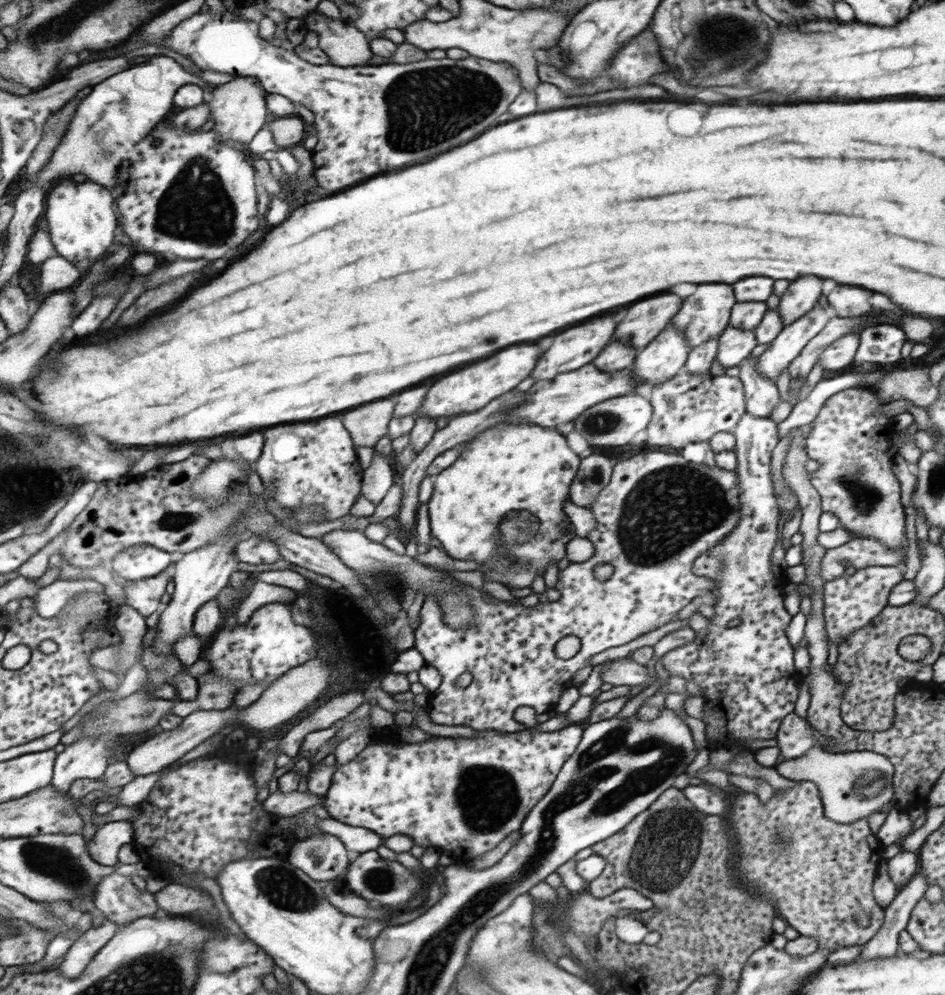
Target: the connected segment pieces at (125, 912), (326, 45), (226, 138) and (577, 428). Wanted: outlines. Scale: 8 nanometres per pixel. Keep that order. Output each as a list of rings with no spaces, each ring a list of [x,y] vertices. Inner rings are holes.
[[[109,874],[97,887],[94,904],[121,928],[143,917],[159,917],[164,913],[157,906],[155,896],[140,889],[131,877]]]
[[[316,7],[304,19],[307,28],[318,35],[319,48],[331,57],[332,65],[367,65],[367,60],[373,58],[371,40],[354,24],[329,18]]]
[[[236,77],[228,83],[218,85],[209,102],[210,119],[214,122],[211,129],[217,131],[218,137],[229,146],[246,146],[261,128],[267,127],[265,122],[270,120],[271,114],[265,100],[266,94],[262,82],[253,77]]]
[[[633,392],[633,396],[623,395],[608,398],[607,401],[601,401],[591,408],[585,409],[579,417],[573,420],[572,430],[585,438],[589,446],[621,446],[621,442],[625,446],[639,430],[643,430],[650,424],[649,418],[652,418],[649,402],[641,396],[637,396],[637,392]]]

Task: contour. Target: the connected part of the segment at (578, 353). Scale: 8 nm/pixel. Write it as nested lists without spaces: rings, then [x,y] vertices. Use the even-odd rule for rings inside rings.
[[[601,316],[601,318],[595,318],[593,322],[585,322],[581,326],[575,326],[575,328],[569,328],[561,334],[557,334],[551,342],[551,346],[541,354],[541,362],[537,362],[537,370],[533,370],[533,378],[535,380],[549,380],[561,372],[571,372],[571,370],[577,370],[581,368],[583,364],[591,362],[599,350],[611,340],[615,335],[615,322],[611,316]]]

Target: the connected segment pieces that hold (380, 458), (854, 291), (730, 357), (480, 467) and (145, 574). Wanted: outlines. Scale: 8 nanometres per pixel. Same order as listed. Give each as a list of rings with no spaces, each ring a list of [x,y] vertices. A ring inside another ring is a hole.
[[[374,449],[370,466],[364,470],[362,494],[378,506],[394,484],[392,460]]]
[[[835,286],[835,288],[826,296],[827,304],[835,310],[835,317],[861,317],[861,314],[867,314],[871,310],[867,304],[867,296],[871,296],[869,290],[855,288],[855,286]]]
[[[729,325],[718,337],[715,360],[725,369],[737,366],[755,348],[752,330],[739,330]]]
[[[527,423],[521,424],[521,426],[501,425],[501,428],[489,427],[489,430],[485,429],[478,432],[470,441],[468,441],[468,443],[465,443],[465,446],[466,447],[460,452],[459,456],[457,456],[455,462],[432,479],[434,488],[431,498],[428,501],[432,534],[441,541],[444,552],[451,558],[456,558],[457,560],[473,560],[477,562],[480,566],[477,570],[482,572],[482,578],[486,581],[499,582],[505,587],[508,586],[516,589],[530,587],[530,590],[536,594],[543,593],[545,584],[542,576],[545,571],[545,567],[548,565],[550,560],[554,560],[556,563],[560,558],[562,558],[564,556],[563,545],[571,537],[575,537],[573,532],[573,518],[569,518],[569,514],[565,514],[565,501],[571,501],[569,497],[569,490],[571,490],[573,478],[575,478],[577,470],[580,466],[580,457],[577,454],[577,450],[573,450],[573,446],[569,446],[569,438],[565,438],[565,434],[561,434],[561,430],[551,427],[543,428],[542,426],[535,426],[535,424]],[[525,510],[529,510],[529,512],[533,514],[535,528],[512,530],[515,529],[515,523],[531,519],[531,514]]]
[[[143,543],[124,548],[108,567],[127,581],[138,581],[159,576],[171,563],[169,551]]]

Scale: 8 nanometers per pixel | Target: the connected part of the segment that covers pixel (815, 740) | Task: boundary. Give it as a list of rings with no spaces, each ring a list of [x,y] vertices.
[[[789,713],[788,717],[781,722],[781,726],[776,734],[776,747],[783,761],[797,759],[807,753],[813,745],[819,745],[823,750],[827,745],[827,738],[821,736],[803,718]]]

